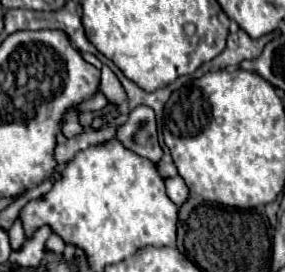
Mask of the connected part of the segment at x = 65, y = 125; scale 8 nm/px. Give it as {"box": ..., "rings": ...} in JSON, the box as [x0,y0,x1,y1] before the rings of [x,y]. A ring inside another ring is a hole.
{"box":[60,112,83,138],"rings":[[[73,112],[68,113],[60,122],[60,128],[62,133],[67,138],[73,138],[78,134],[81,134],[83,131],[83,127],[80,125],[78,120],[78,114],[74,114]]]}

